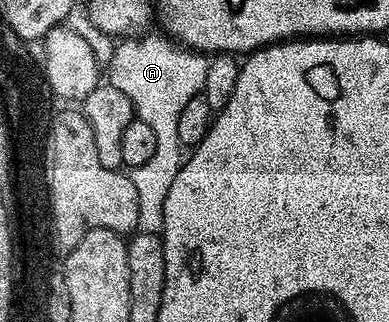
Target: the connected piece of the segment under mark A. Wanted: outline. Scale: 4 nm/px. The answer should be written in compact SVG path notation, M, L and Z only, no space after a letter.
M152 33L143 37L121 38L106 66L107 82L114 89L126 93L132 102L135 118L146 121L158 140L154 157L150 157L146 165L138 165L130 171L132 184L138 192L138 228L151 235L160 235L164 230L166 193L170 193L170 185L174 185L174 177L178 177L180 172L182 148L178 141L178 117L186 101L203 92L206 81L206 59L201 52L173 45L167 38L159 38L155 39Z

